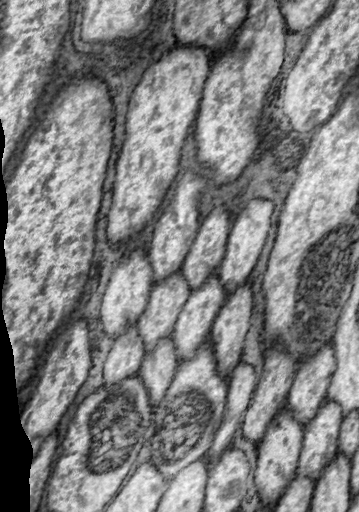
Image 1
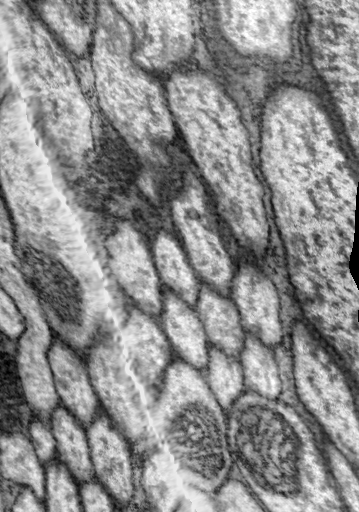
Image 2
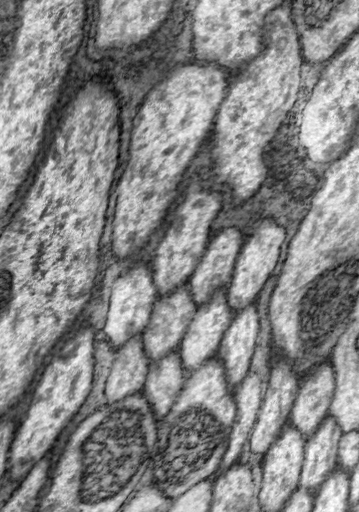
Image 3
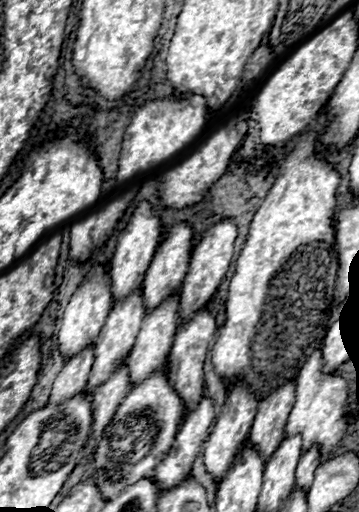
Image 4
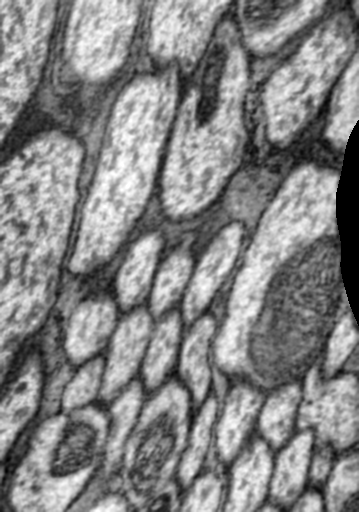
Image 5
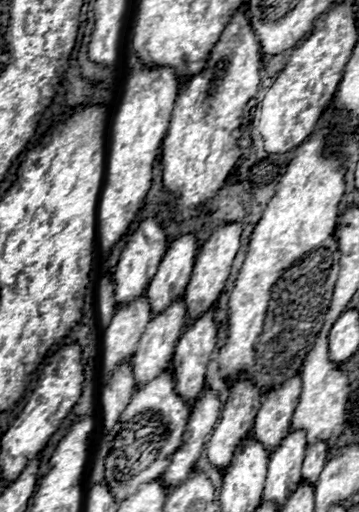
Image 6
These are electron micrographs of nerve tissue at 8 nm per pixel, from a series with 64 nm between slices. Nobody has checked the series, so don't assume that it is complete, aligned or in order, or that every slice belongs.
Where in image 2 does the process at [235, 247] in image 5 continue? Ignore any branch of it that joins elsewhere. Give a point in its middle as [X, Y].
[132, 260]

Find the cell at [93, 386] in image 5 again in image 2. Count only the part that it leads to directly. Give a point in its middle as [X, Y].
[256, 361]

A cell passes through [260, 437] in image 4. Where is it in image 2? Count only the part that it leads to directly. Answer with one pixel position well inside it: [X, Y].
[74, 391]

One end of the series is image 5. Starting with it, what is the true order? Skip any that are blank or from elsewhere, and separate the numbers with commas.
5, 4, 6, 1, 3, 2

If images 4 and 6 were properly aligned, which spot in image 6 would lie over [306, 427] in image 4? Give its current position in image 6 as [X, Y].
[312, 427]

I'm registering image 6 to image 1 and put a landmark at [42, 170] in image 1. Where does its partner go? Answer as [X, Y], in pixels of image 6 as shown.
[36, 187]

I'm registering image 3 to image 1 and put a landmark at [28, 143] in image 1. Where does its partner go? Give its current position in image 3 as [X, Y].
[41, 172]

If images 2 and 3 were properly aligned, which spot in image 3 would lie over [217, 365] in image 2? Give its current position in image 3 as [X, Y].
[171, 363]

